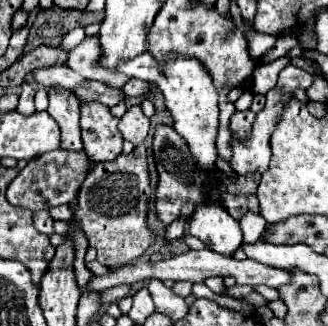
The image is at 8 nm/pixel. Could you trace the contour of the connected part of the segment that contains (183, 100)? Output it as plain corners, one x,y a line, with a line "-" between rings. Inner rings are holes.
149,53
137,55
137,59
129,59
125,63
117,63
117,71
127,77
137,77
149,83
157,83
161,93
165,95
165,105
173,117
175,131
187,141
189,151
197,163
207,173
217,173
217,123
219,123
219,107
217,107
217,89
207,73
207,69
197,59
185,59
181,55
169,55
165,63
157,63

